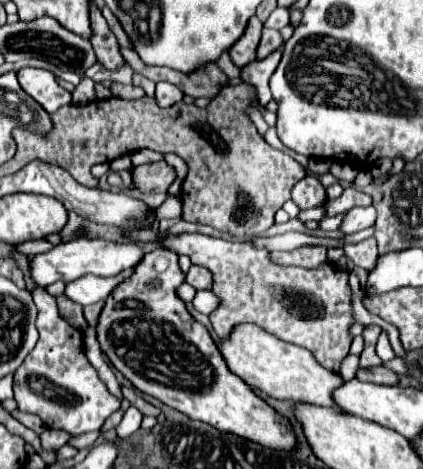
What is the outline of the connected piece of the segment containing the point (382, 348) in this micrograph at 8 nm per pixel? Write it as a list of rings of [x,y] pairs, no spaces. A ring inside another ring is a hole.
[[[382,331],[382,333],[380,333],[380,337],[378,337],[376,353],[380,355],[380,359],[382,359],[382,361],[388,361],[388,359],[392,359],[392,357],[394,357],[394,351],[392,351],[392,347],[390,347],[388,333],[386,333],[386,331]]]

